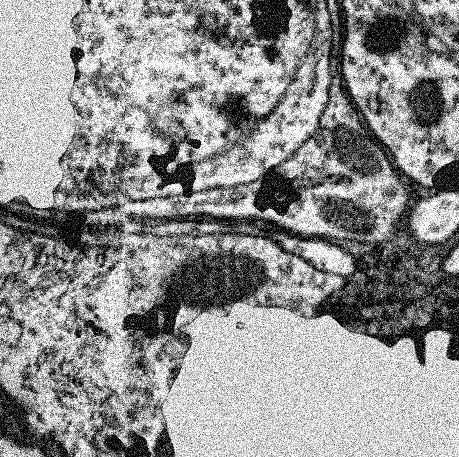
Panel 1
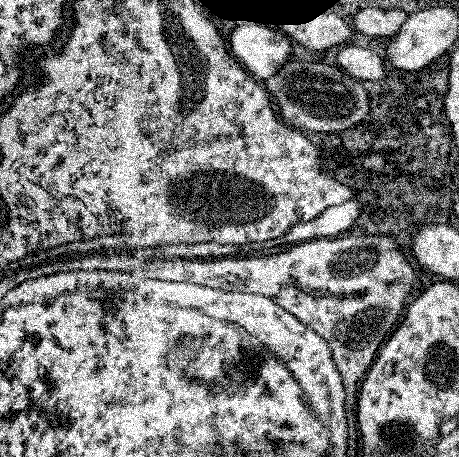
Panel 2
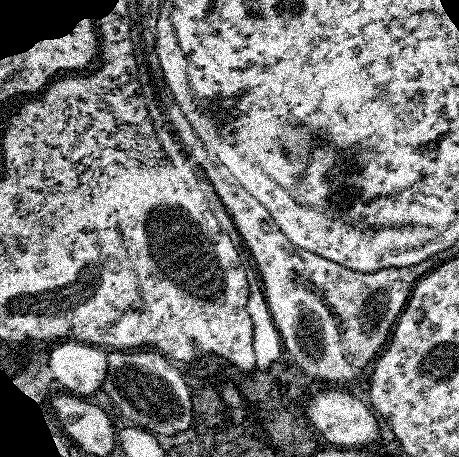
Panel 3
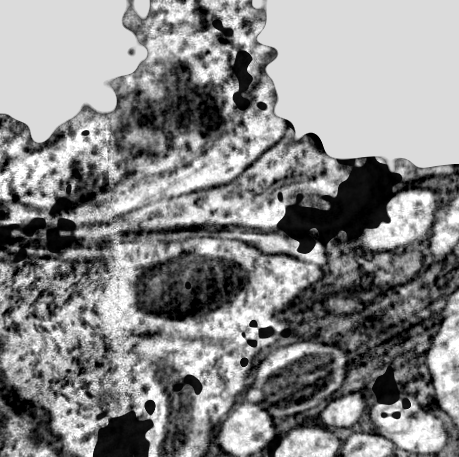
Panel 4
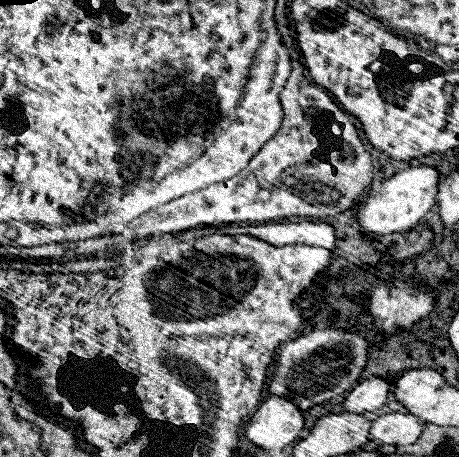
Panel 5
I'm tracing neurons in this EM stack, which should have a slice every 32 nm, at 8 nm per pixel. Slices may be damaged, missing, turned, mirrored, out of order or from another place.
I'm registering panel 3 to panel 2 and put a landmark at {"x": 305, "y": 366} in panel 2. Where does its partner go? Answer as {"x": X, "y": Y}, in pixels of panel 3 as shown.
{"x": 375, "y": 246}

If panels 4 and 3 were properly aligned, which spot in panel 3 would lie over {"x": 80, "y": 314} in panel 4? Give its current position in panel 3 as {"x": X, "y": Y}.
{"x": 110, "y": 163}

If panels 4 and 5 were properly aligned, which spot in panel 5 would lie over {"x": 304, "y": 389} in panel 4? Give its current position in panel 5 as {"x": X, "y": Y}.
{"x": 332, "y": 375}

